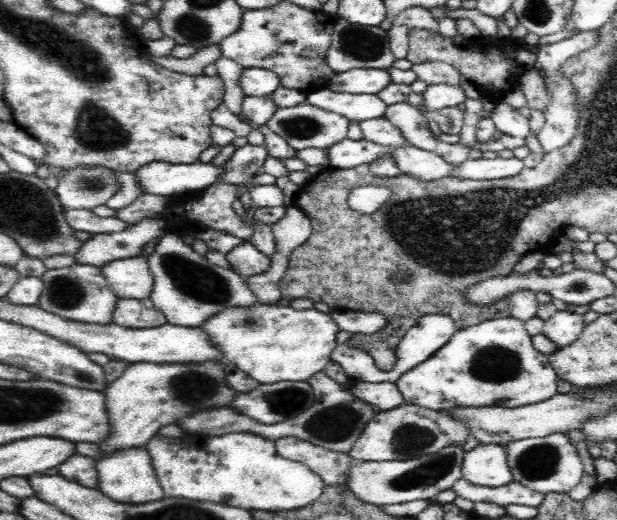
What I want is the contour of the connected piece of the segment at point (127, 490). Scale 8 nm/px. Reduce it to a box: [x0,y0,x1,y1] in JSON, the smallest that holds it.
[96,447,165,504]

